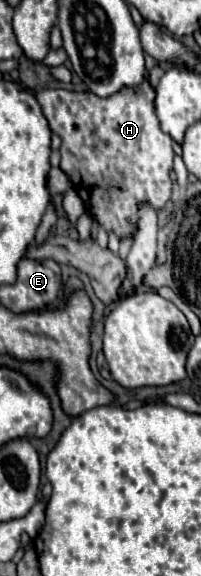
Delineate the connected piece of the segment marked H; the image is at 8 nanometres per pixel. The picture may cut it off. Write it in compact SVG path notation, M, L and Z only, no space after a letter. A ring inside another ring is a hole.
M148 78L138 88L126 88L110 98L98 98L92 92L42 90L36 100L50 130L62 140L60 170L78 190L88 214L120 240L134 238L138 232L138 208L150 204L160 212L172 196L172 138L160 130Z

